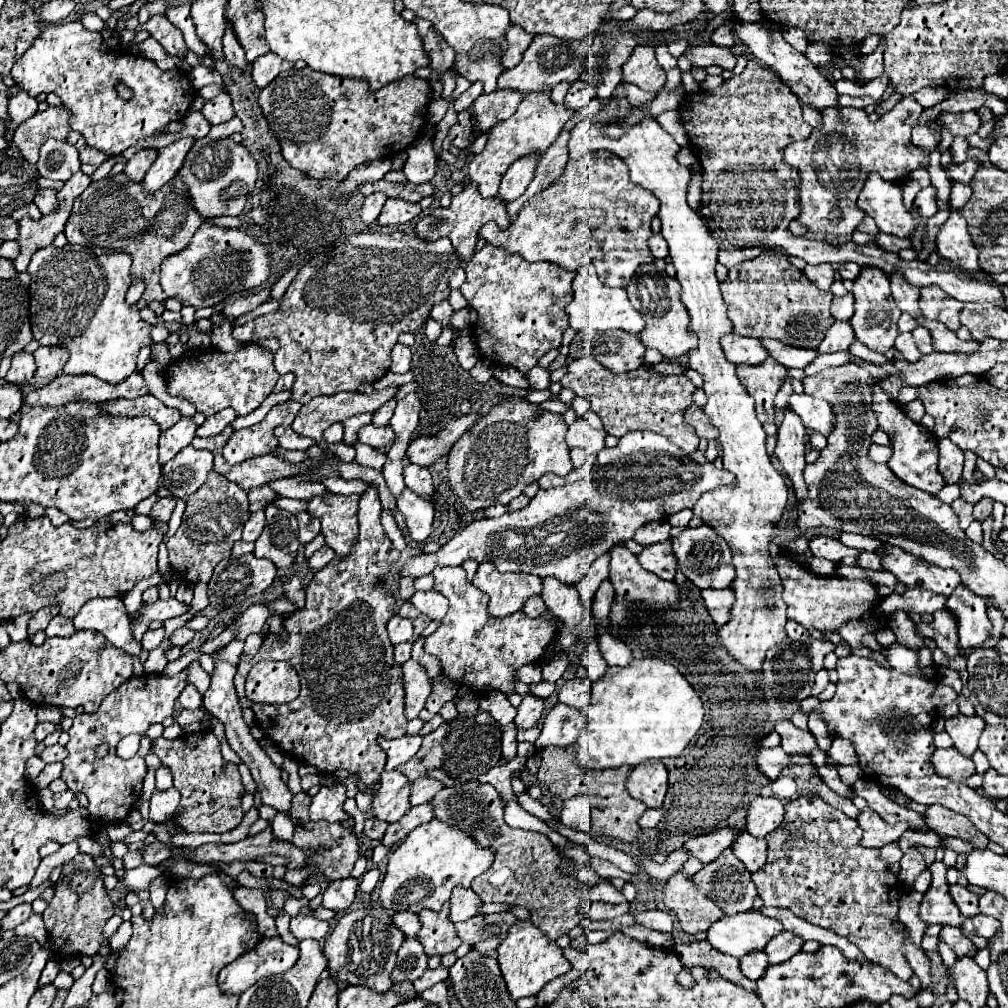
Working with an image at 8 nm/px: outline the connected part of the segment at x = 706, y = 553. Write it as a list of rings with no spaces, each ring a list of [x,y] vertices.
[[[708,525],[700,527],[686,527],[678,537],[672,539],[672,553],[682,569],[682,573],[698,587],[698,589],[724,589],[736,577],[732,565],[732,553],[728,543]]]

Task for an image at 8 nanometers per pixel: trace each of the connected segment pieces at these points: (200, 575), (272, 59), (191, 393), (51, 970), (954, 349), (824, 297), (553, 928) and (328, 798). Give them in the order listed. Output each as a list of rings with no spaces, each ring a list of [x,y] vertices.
[[[210,471],[202,489],[188,497],[186,511],[178,531],[166,541],[170,555],[170,569],[188,583],[210,581],[210,575],[218,561],[230,557],[230,549],[236,541],[240,541],[240,533],[244,523],[248,521],[248,497],[236,483],[230,483],[226,477]]]
[[[266,53],[266,55],[258,57],[258,59],[254,59],[254,63],[252,63],[252,79],[254,79],[254,83],[256,83],[260,89],[264,89],[264,87],[266,87],[272,79],[276,79],[282,71],[292,69],[292,65],[294,65],[294,63],[284,61],[284,59],[280,59],[278,55],[274,55],[274,53]]]
[[[244,345],[234,353],[222,353],[214,347],[192,351],[186,357],[170,363],[166,377],[170,395],[190,401],[200,413],[208,417],[226,407],[232,407],[238,415],[252,413],[272,393],[280,375],[274,371],[272,351],[260,345]]]
[[[50,959],[50,961],[46,963],[46,967],[44,967],[44,971],[42,971],[40,985],[48,985],[48,983],[52,983],[52,981],[56,979],[58,971],[60,971],[60,963],[58,963],[56,959]]]
[[[920,319],[918,323],[924,325],[926,329],[930,329],[932,343],[934,343],[934,351],[942,351],[942,353],[974,353],[980,347],[980,343],[974,341],[974,339],[970,339],[970,341],[958,339],[954,331],[950,331],[948,327],[944,327],[938,321]]]
[[[758,255],[736,267],[730,267],[728,279],[720,283],[722,297],[728,305],[728,317],[734,323],[734,333],[746,337],[770,337],[792,347],[816,349],[832,327],[830,315],[832,293],[820,291],[806,275],[796,269],[786,255]]]
[[[470,781],[460,787],[444,787],[430,801],[430,805],[434,807],[436,819],[456,825],[478,845],[490,847],[490,851],[494,851],[494,863],[490,865],[490,871],[484,871],[472,883],[474,893],[482,901],[524,905],[532,915],[532,923],[536,923],[536,927],[552,941],[566,935],[572,927],[579,925],[580,919],[588,916],[590,887],[580,883],[574,875],[566,875],[562,871],[562,863],[566,859],[546,835],[506,825],[502,799],[492,785]]]
[[[322,787],[310,805],[310,819],[312,821],[330,821],[340,823],[346,819],[342,803],[346,799],[346,787]]]

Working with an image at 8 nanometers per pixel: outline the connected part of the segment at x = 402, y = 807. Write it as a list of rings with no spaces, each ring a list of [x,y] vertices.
[[[384,771],[382,785],[372,799],[372,809],[376,819],[386,823],[400,821],[410,809],[410,781],[398,771]]]

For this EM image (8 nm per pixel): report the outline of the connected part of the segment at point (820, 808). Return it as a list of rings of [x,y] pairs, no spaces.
[[[798,797],[792,803],[784,805],[784,823],[766,835],[768,843],[768,859],[762,869],[752,873],[752,881],[758,889],[758,897],[762,897],[764,905],[770,907],[786,907],[796,917],[806,919],[808,923],[820,925],[824,929],[832,929],[834,933],[852,941],[870,961],[890,969],[900,979],[910,979],[914,971],[906,963],[902,949],[902,935],[892,931],[890,919],[896,919],[898,899],[902,891],[902,883],[890,871],[890,867],[880,859],[880,849],[860,847],[860,829],[854,819],[834,809],[820,797]]]

